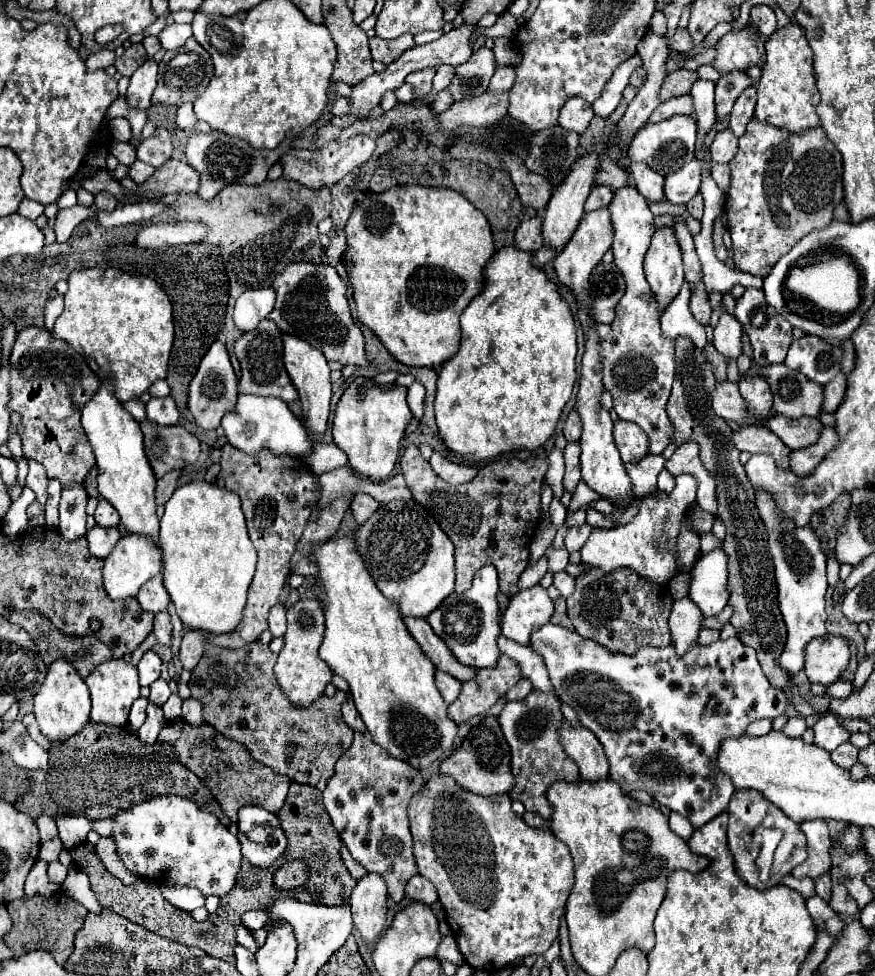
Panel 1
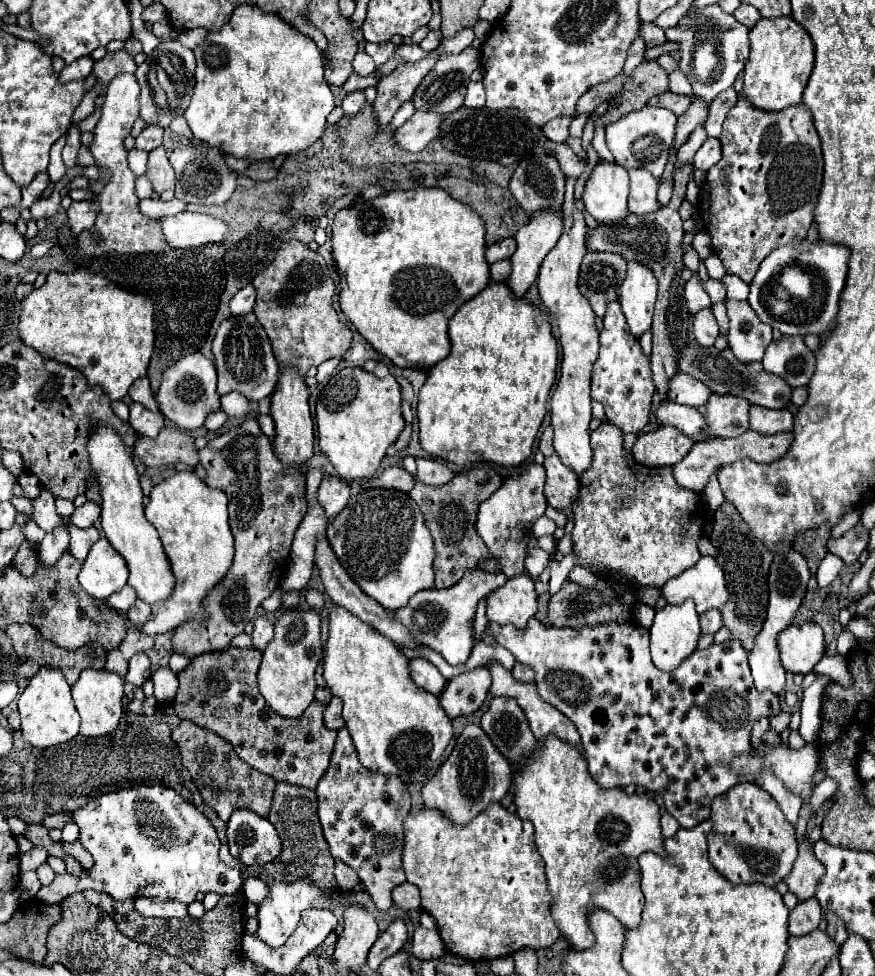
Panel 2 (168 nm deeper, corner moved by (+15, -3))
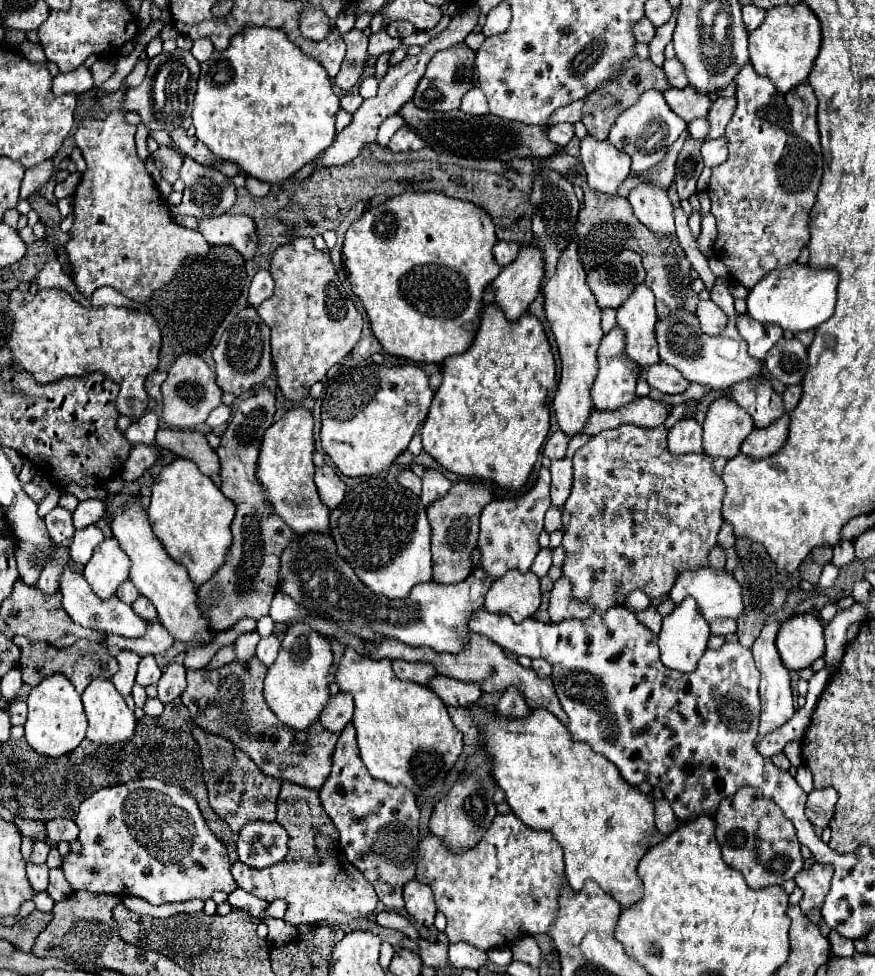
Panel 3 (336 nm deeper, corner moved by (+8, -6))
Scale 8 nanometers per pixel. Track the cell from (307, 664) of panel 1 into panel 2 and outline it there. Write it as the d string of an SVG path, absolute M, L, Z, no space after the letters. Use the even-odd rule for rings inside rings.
M284 609L274 625L274 637L264 649L258 669L258 687L266 703L282 717L300 717L314 701L314 671L322 657L320 615L314 609Z

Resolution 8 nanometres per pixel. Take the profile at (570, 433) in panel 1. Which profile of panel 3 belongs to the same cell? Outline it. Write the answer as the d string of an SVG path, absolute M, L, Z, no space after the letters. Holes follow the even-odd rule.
M557 430L557 432L547 440L543 454L545 454L549 460L559 460L559 458L565 456L569 442L571 442L571 436L565 436L565 432Z

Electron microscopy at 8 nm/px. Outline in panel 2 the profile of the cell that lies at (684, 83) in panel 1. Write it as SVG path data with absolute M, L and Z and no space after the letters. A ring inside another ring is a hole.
M644 61L634 69L632 83L626 85L620 97L608 103L608 109L598 117L606 123L618 121L630 111L642 109L652 97L668 91L668 73L656 61Z

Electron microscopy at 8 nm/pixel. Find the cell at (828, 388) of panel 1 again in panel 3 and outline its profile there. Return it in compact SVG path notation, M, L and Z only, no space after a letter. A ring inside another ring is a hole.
M793 384L793 386L785 386L783 390L783 404L785 404L785 410L791 412L797 402L801 400L801 386L799 384Z

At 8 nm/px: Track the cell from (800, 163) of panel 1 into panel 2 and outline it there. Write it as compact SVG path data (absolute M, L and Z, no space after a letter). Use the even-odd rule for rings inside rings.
M740 97L722 127L722 159L708 169L708 179L700 191L698 215L712 237L712 249L722 259L728 273L750 283L760 261L780 245L804 241L814 221L814 207L822 187L822 149L806 105L784 109L784 113L756 113Z

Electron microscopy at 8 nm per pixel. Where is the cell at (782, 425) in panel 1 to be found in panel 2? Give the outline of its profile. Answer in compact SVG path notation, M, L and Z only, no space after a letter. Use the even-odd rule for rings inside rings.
M752 405L750 409L750 429L756 433L764 435L776 435L776 433L786 433L794 429L794 419L788 409L766 409L766 407L756 407Z

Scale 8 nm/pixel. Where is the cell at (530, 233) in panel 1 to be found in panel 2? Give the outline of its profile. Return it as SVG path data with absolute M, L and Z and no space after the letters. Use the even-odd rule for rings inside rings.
M510 237L510 239L502 239L500 243L494 243L492 247L486 249L486 261L488 263L496 263L500 259L508 259L512 257L512 253L516 251L516 241Z

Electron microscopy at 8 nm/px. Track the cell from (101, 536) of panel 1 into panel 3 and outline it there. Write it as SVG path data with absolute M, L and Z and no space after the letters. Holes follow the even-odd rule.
M93 524L93 526L87 526L87 528L83 528L83 530L77 530L77 532L75 532L75 538L73 538L73 542L71 542L71 548L69 548L69 554L71 554L73 562L75 562L77 566L85 566L85 564L89 562L93 550L95 550L95 546L97 546L103 538L105 538L105 536L103 536L101 528L95 526L95 524Z

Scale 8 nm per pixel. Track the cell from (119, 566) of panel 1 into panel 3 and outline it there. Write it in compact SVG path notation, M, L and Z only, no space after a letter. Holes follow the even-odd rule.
M105 538L87 562L83 576L99 598L115 594L117 586L129 578L129 556L119 548L115 538Z

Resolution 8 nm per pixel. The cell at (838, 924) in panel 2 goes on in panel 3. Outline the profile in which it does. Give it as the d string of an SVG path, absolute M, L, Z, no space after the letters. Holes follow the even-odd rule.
M835 930L829 934L829 942L831 942L831 950L833 950L835 956L851 956L855 952L853 940L839 936Z

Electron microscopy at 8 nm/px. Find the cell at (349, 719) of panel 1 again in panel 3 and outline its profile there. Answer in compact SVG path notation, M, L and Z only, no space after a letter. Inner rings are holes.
M339 692L337 696L331 696L329 704L321 712L321 724L331 732L341 732L353 716L353 698L347 692Z

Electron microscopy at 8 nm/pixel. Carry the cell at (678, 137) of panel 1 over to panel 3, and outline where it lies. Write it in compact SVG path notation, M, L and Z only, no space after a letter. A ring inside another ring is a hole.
M647 90L639 96L637 104L621 112L609 132L611 144L619 146L623 152L631 156L631 170L635 172L647 172L651 166L655 166L659 160L663 160L667 148L681 136L681 132L687 128L687 122L679 118L665 102L663 92L659 90Z

